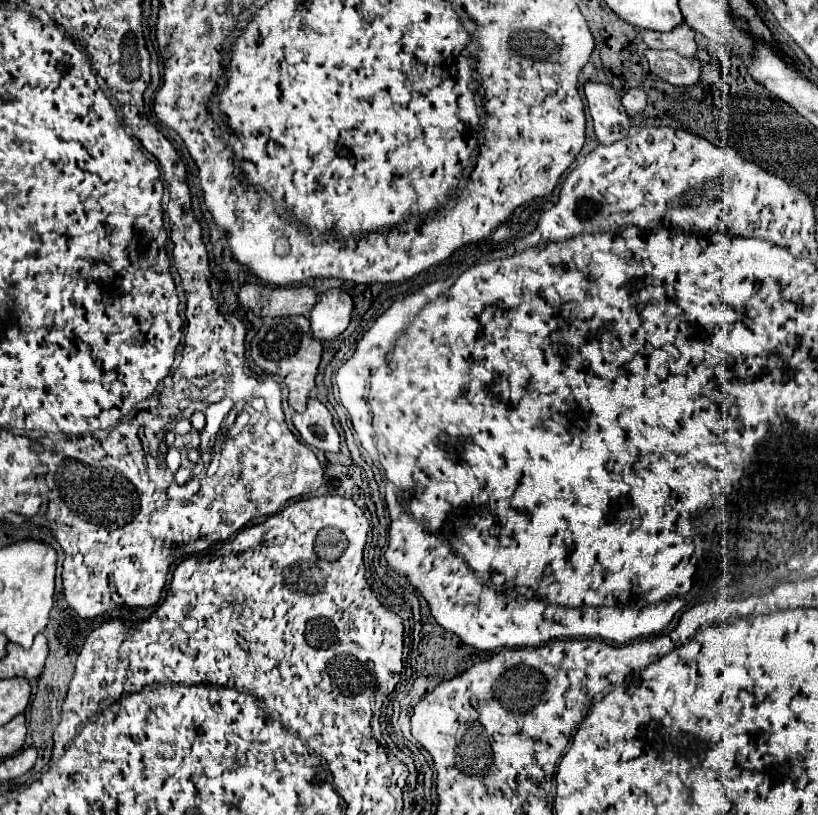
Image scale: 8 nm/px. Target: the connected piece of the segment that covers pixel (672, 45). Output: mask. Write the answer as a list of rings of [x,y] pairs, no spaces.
[[[680,24],[674,32],[642,32],[644,42],[648,48],[656,50],[676,50],[680,56],[686,58],[696,58],[696,42],[694,42],[694,32],[690,30],[688,24]]]

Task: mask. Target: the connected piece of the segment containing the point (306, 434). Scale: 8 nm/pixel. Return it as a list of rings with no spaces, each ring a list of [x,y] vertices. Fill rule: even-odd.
[[[310,398],[306,412],[304,414],[294,412],[292,422],[300,432],[300,438],[308,446],[324,452],[340,452],[340,446],[338,446],[340,436],[332,424],[332,414],[320,400]]]

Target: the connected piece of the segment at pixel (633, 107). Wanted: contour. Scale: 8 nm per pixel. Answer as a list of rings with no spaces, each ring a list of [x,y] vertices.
[[[640,88],[628,90],[628,94],[622,96],[622,104],[626,112],[642,112],[646,106],[646,94]]]

